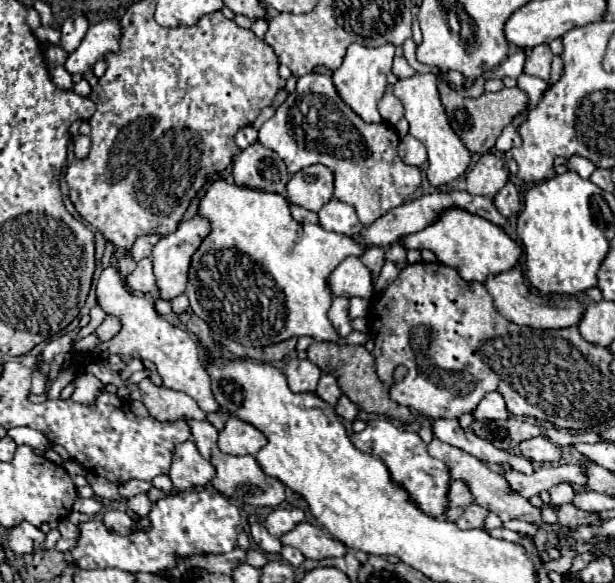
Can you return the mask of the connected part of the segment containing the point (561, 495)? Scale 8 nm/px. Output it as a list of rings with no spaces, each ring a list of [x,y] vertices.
[[[556,484],[548,492],[550,492],[550,504],[552,506],[570,504],[574,500],[574,488],[570,484]]]

